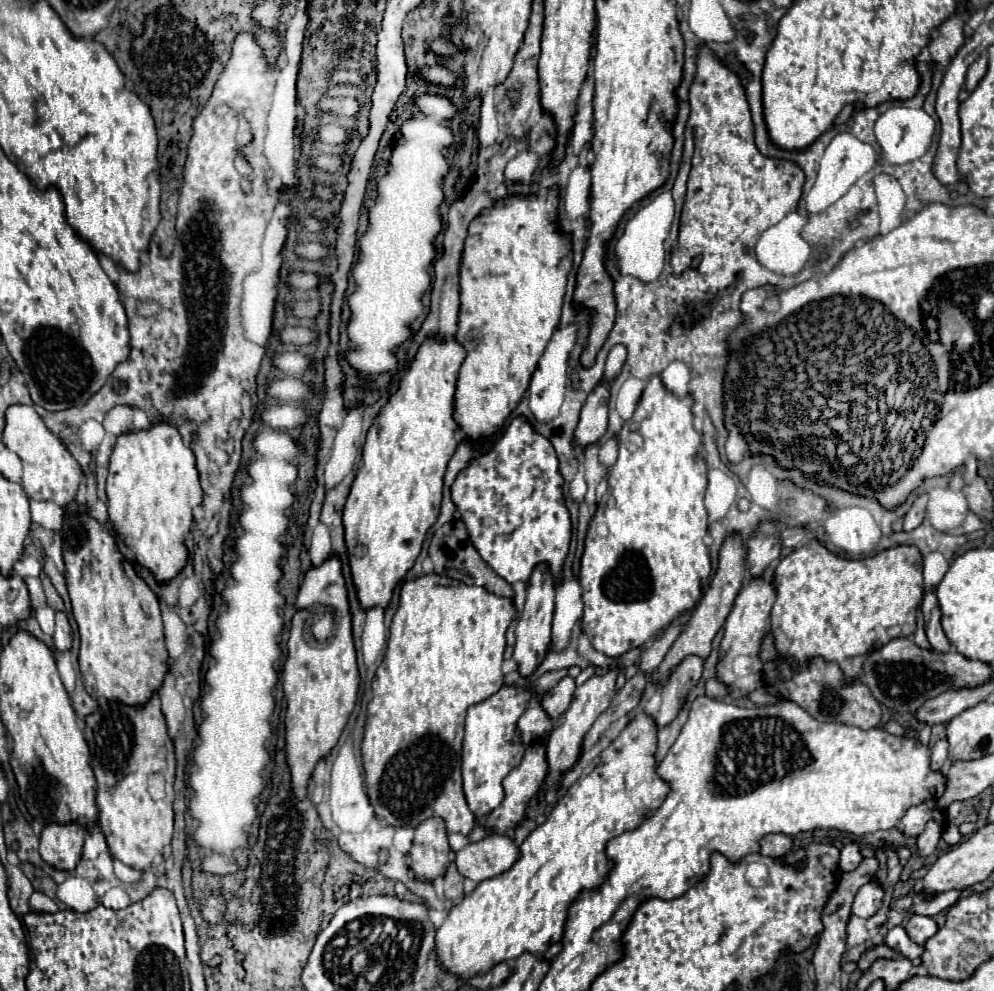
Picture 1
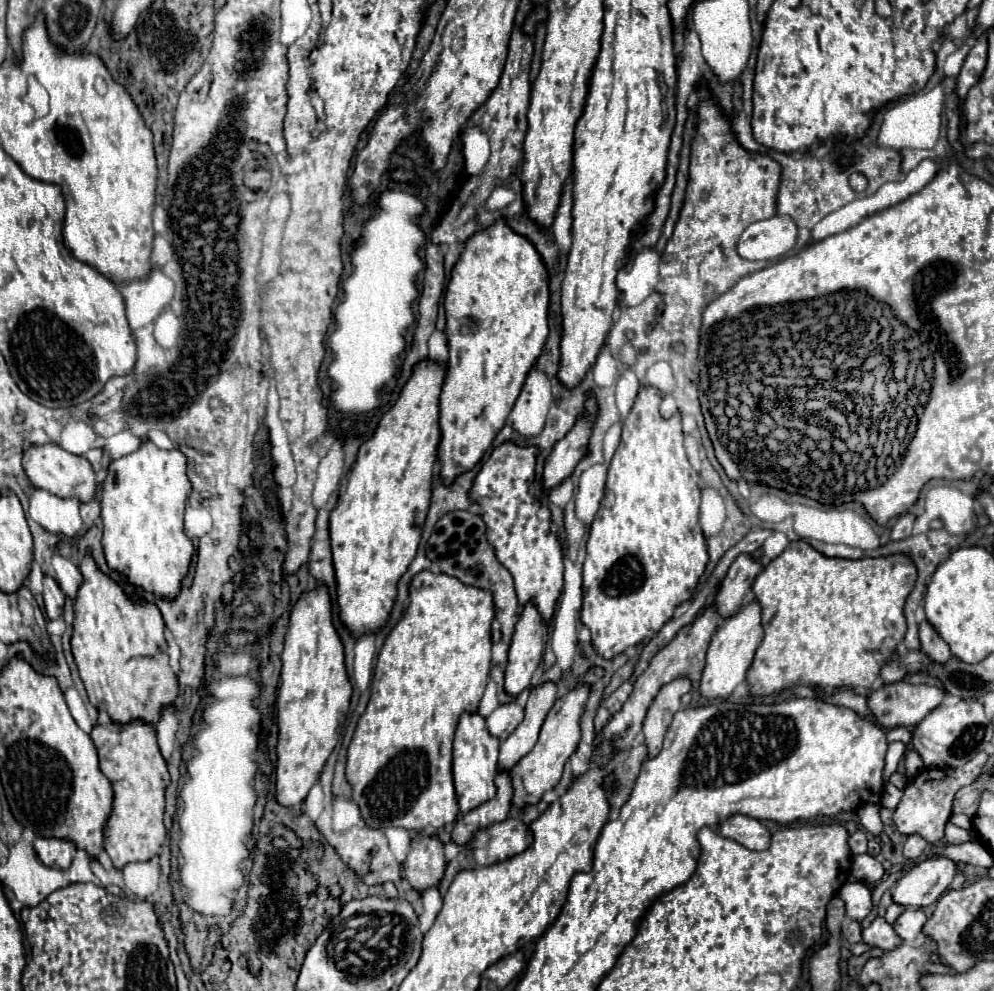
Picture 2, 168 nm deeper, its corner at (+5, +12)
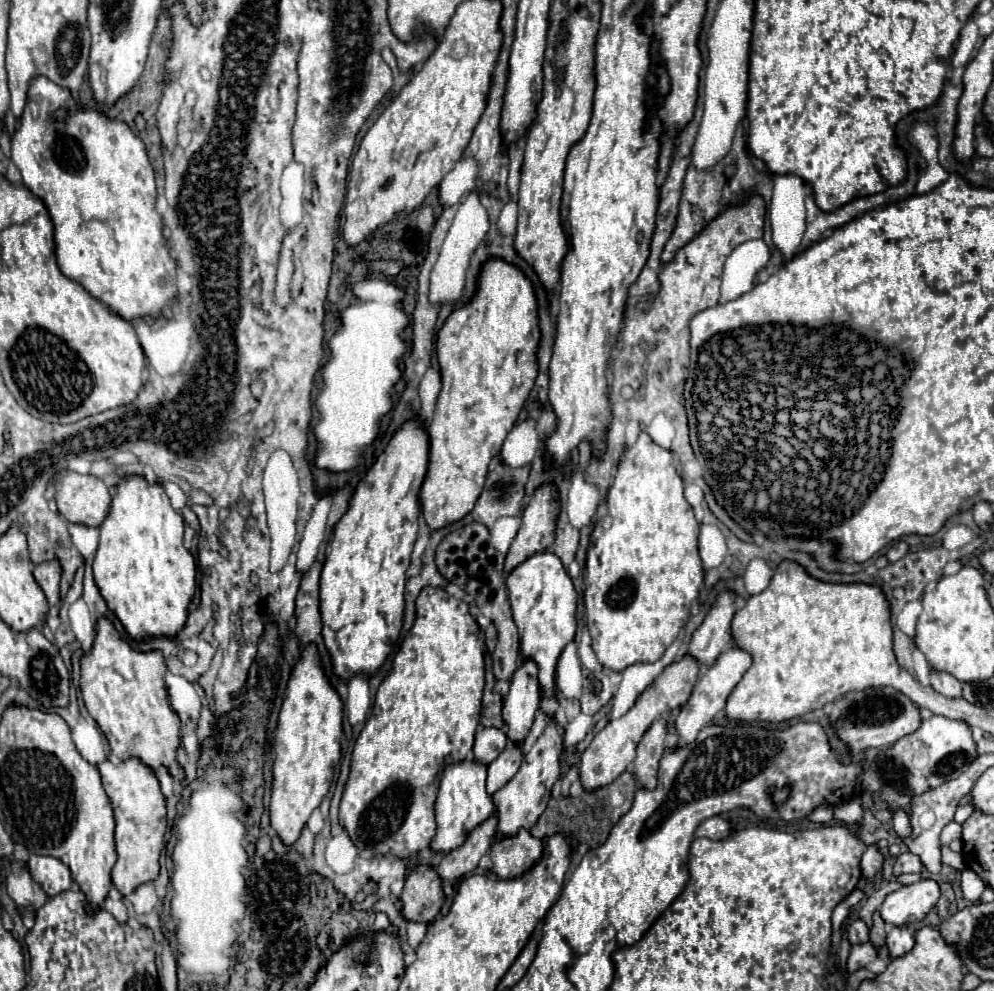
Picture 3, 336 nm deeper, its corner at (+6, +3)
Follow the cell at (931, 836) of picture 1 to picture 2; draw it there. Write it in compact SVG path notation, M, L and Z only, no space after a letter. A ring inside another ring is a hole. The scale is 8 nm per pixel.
M909 835L903 847L903 855L909 859L919 859L927 847L927 841L921 835Z

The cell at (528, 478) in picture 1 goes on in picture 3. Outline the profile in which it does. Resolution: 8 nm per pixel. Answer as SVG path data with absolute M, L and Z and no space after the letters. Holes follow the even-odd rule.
M542 552L538 556L530 556L530 560L526 560L526 564L518 568L518 572L510 572L510 576L506 578L506 586L514 624L518 628L522 658L536 662L542 698L554 698L554 676L558 658L576 634L576 590L572 586L572 580L558 556Z

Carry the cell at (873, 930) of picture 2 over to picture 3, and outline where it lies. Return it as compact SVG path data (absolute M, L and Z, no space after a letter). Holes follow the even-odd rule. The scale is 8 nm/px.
M870 942L866 944L858 944L858 946L852 946L850 950L850 956L848 956L848 962L846 962L846 970L848 974L860 970L860 968L866 968L874 958L876 958L876 950Z

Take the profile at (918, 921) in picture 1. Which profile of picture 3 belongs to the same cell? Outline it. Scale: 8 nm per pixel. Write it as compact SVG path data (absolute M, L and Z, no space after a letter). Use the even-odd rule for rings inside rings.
M898 926L888 928L886 948L888 948L890 960L908 954L912 950L912 946L914 946L914 930L910 926L906 926L906 928L898 928Z

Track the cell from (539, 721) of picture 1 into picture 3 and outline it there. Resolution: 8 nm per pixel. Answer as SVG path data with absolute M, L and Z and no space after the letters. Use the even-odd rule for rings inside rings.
M484 728L476 734L474 740L474 760L480 764L490 764L506 748L508 738L498 728Z

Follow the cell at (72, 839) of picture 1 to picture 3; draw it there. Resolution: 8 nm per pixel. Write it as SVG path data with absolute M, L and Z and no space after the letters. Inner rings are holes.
M32 854L28 860L28 870L30 870L32 878L42 886L42 890L46 892L48 898L52 898L64 890L70 890L74 886L70 870L58 858Z

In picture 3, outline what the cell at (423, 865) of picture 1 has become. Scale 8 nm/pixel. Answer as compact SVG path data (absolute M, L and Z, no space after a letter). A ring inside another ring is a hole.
M426 864L416 866L406 878L400 902L402 902L402 914L408 922L430 924L438 916L444 904L440 876Z

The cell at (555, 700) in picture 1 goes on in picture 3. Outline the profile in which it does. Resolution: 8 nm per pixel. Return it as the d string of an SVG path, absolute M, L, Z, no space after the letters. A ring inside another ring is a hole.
M510 744L490 766L488 766L488 780L486 780L486 792L492 796L496 790L500 790L520 768L522 764L522 746Z

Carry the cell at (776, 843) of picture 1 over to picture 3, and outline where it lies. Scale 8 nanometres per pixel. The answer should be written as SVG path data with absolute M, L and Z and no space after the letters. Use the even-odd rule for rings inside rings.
M714 816L714 818L704 820L696 828L694 836L696 838L702 838L704 836L704 838L710 838L710 840L722 840L722 838L726 838L730 834L730 830L732 830L732 826L726 820L722 820L720 816Z

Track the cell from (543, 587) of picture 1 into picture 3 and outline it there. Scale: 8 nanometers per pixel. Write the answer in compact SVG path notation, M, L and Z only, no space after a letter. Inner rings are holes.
M526 660L514 674L510 682L508 696L504 700L504 724L506 736L510 742L522 744L532 730L534 716L540 702L540 686L538 686L538 668L532 660Z

